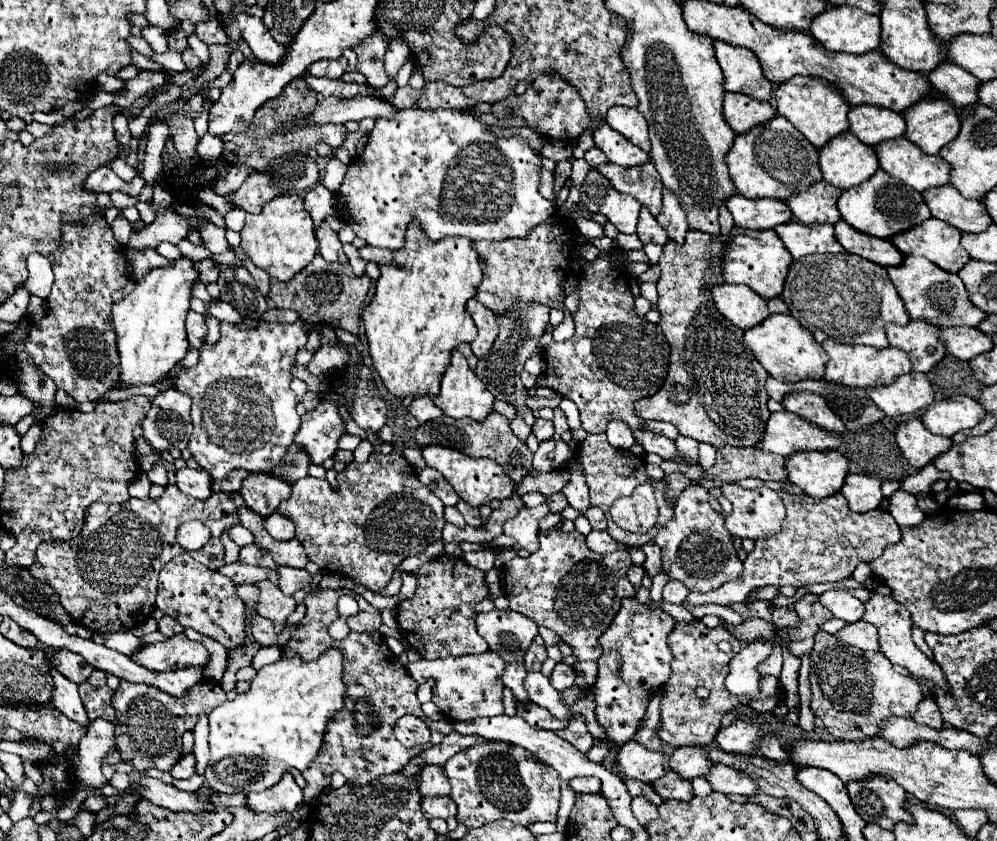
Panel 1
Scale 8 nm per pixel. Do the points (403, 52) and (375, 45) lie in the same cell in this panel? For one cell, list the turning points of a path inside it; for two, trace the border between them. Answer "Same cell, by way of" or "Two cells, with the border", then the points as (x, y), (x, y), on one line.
Two cells, with the border (390, 40), (390, 45), (387, 47), (384, 56), (384, 68), (386, 74), (391, 79)

